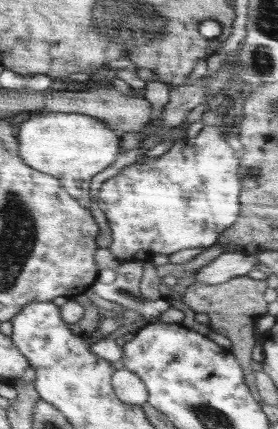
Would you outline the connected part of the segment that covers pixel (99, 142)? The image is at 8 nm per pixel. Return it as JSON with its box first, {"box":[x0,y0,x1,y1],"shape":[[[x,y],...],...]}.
{"box":[16,112,121,209],"shape":[[[60,112],[58,114],[38,114],[38,116],[34,114],[30,120],[22,122],[16,139],[20,141],[17,155],[23,159],[25,164],[60,179],[60,184],[66,189],[66,192],[70,193],[86,209],[90,209],[90,195],[88,194],[90,179],[113,164],[121,150],[120,132],[108,127],[103,120],[87,114],[62,114]]]}

